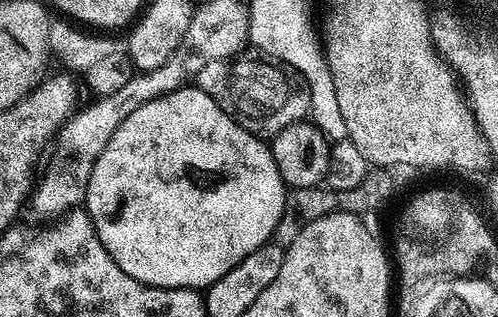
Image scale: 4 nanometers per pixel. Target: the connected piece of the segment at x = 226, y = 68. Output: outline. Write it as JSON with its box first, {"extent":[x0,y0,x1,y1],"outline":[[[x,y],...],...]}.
{"extent":[196,55,310,138],"outline":[[[239,55],[237,58],[221,60],[220,62],[208,62],[204,70],[200,70],[196,87],[204,90],[224,114],[228,114],[244,130],[248,130],[259,138],[273,138],[277,132],[284,130],[293,124],[303,123],[310,111],[310,95],[306,92],[306,86],[297,75],[291,74],[283,65],[271,62],[266,58],[259,58],[257,55]]]}

